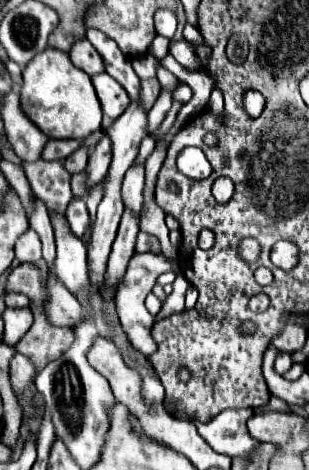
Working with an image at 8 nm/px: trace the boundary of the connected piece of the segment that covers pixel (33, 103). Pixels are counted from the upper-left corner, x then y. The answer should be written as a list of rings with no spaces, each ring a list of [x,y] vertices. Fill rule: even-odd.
[[[46,48],[34,58],[22,72],[24,84],[20,90],[20,104],[26,116],[48,136],[48,138],[76,138],[84,140],[96,132],[102,124],[102,108],[90,76],[76,68],[66,52]]]

